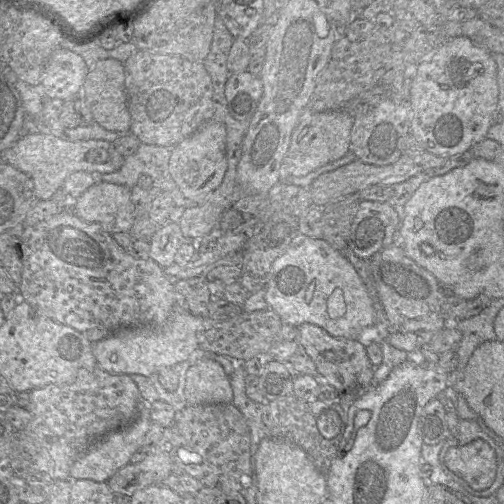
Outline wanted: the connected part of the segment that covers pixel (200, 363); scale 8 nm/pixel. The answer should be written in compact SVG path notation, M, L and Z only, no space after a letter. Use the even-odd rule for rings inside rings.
M198 359L186 374L188 405L231 404L233 390L223 367L212 359Z

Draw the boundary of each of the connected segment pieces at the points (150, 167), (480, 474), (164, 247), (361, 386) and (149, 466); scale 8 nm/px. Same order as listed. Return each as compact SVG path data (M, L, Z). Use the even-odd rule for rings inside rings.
M141 143L137 151L127 157L119 170L107 174L92 172L95 182L111 182L131 189L141 175L147 174L163 191L170 193L178 209L188 204L169 172L173 147Z
M483 440L449 448L445 455L445 464L474 491L489 488L497 473L495 451Z
M178 222L159 227L150 240L149 259L162 268L170 267L175 264L175 255L185 240Z
M303 323L296 329L297 342L314 361L321 384L330 384L339 392L363 392L372 385L376 367L368 358L366 346L358 339L334 337L323 328L309 323Z
M176 425L163 429L162 438L147 456L136 464L120 468L108 481L113 494L131 497L136 491L152 484L162 484L173 473L175 452L180 446Z

